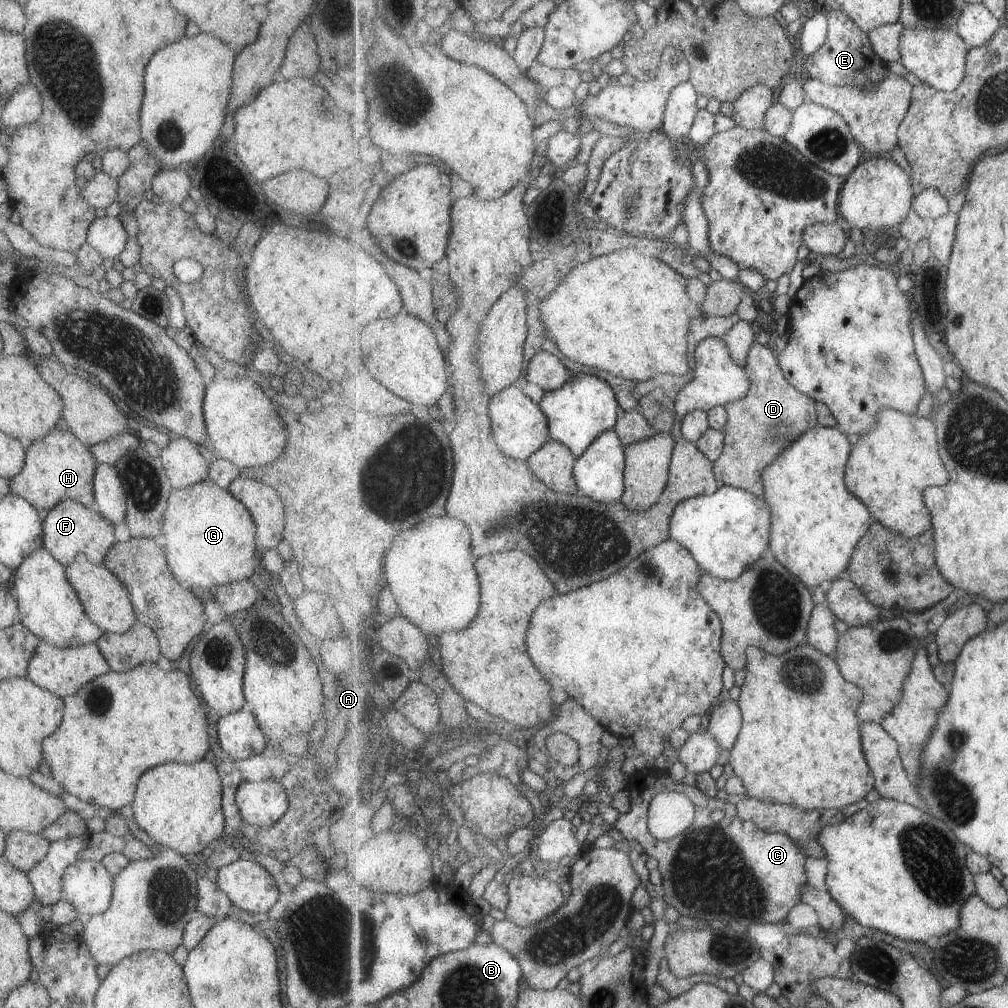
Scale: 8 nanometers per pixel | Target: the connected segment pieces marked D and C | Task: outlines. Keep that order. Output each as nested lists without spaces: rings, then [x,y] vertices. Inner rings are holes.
[[[755,342],[745,364],[751,379],[749,394],[734,403],[726,404],[726,446],[724,453],[714,463],[721,485],[731,485],[758,497],[765,494],[763,472],[810,429],[819,426],[818,404],[814,398],[801,392],[784,375],[779,353],[772,345]]]
[[[650,767],[645,771],[636,772],[633,775],[632,780],[627,782],[625,788],[629,792],[629,801],[631,802],[630,811],[628,813],[621,814],[615,824],[615,827],[622,833],[622,836],[625,839],[628,839],[631,843],[635,842],[642,845],[648,857],[655,857],[659,861],[658,868],[662,872],[664,878],[664,884],[661,891],[663,892],[666,903],[673,906],[681,915],[698,921],[702,921],[702,918],[711,918],[711,916],[713,916],[713,918],[717,918],[717,921],[719,920],[722,924],[727,924],[730,927],[732,924],[739,924],[740,926],[747,927],[751,926],[751,924],[775,924],[777,922],[783,923],[788,920],[792,909],[797,907],[799,903],[803,902],[805,886],[809,886],[807,885],[807,868],[805,868],[805,864],[807,864],[807,856],[798,843],[796,843],[787,833],[772,833],[771,831],[764,831],[759,828],[755,828],[752,831],[747,831],[743,829],[744,820],[739,816],[737,804],[731,804],[728,801],[721,801],[717,799],[717,797],[709,798],[707,797],[707,794],[703,794],[698,787],[677,783],[669,774],[667,774],[667,772],[658,772]],[[665,791],[685,793],[693,802],[695,802],[695,806],[697,806],[697,818],[695,818],[693,821],[692,826],[685,830],[685,832],[682,832],[679,836],[676,836],[668,841],[662,841],[655,838],[650,831],[648,823],[648,820],[650,819],[650,804],[658,794]],[[715,810],[724,810],[725,812],[725,816],[717,822],[711,818],[711,814],[713,814]]]

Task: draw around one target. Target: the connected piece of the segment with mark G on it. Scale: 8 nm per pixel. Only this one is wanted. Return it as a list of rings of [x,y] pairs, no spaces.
[[[209,478],[182,489],[170,489],[162,522],[163,550],[171,574],[185,588],[211,590],[236,580],[253,579],[255,566],[262,563],[254,541],[255,531],[253,519],[243,504]]]

